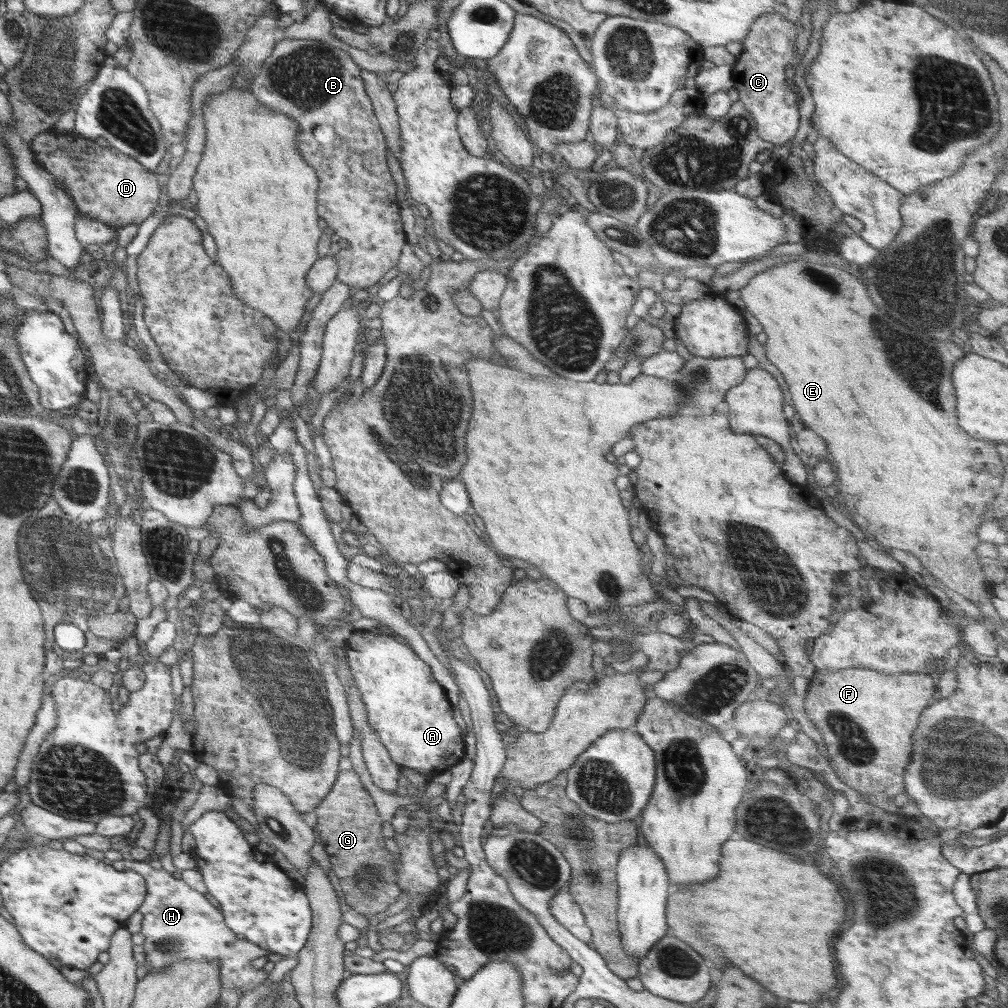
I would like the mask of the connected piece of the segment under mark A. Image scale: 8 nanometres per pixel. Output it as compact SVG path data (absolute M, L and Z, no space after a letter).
M355 630L344 643L344 651L356 681L362 690L362 698L368 710L370 726L374 726L378 738L388 750L388 754L399 767L412 768L431 780L434 776L465 757L465 742L462 730L452 716L453 707L448 702L445 690L434 680L429 664L420 660L416 653L399 637L373 634L369 631Z

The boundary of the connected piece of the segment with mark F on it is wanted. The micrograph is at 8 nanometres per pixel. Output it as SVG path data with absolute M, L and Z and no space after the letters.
M865 668L838 669L834 672L816 672L811 677L805 698L807 716L822 735L826 752L830 758L831 770L845 784L854 788L869 803L879 806L895 815L899 807L893 802L896 794L905 791L904 768L912 754L912 732L918 728L922 711L933 702L936 690L936 675L921 673L886 674Z

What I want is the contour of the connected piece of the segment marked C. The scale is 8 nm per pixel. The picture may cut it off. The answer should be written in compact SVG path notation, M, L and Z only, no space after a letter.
M772 11L754 21L749 34L744 37L744 48L733 66L732 82L740 101L757 126L758 136L774 145L784 145L794 138L799 126L797 97L786 83L786 66L795 59L795 48L803 36L794 24L779 12Z

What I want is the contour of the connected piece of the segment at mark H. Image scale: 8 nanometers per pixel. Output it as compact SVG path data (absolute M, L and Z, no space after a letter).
M117 858L112 861L112 866L119 871L137 872L145 878L148 892L140 907L141 933L144 936L141 951L146 953L144 964L150 966L150 973L166 969L174 961L220 961L222 987L237 988L244 995L266 983L269 974L252 966L256 958L266 955L266 951L244 938L238 940L236 933L224 924L225 918L222 918L220 909L214 908L204 894L194 890L183 880L176 880L165 869L154 869L150 865L150 859L138 861Z

